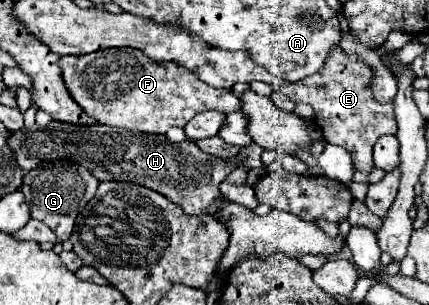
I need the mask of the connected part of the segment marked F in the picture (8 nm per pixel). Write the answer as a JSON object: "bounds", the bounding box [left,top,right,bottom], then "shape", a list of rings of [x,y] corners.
{"bounds":[60,48,240,134],"shape":[[[106,48],[84,56],[62,56],[60,58],[62,78],[72,94],[74,102],[98,124],[108,124],[116,128],[130,128],[148,134],[166,134],[172,126],[186,126],[198,112],[222,110],[236,112],[240,110],[240,98],[232,90],[218,90],[196,78],[192,70],[184,70],[176,62],[156,62],[136,48]]]}

